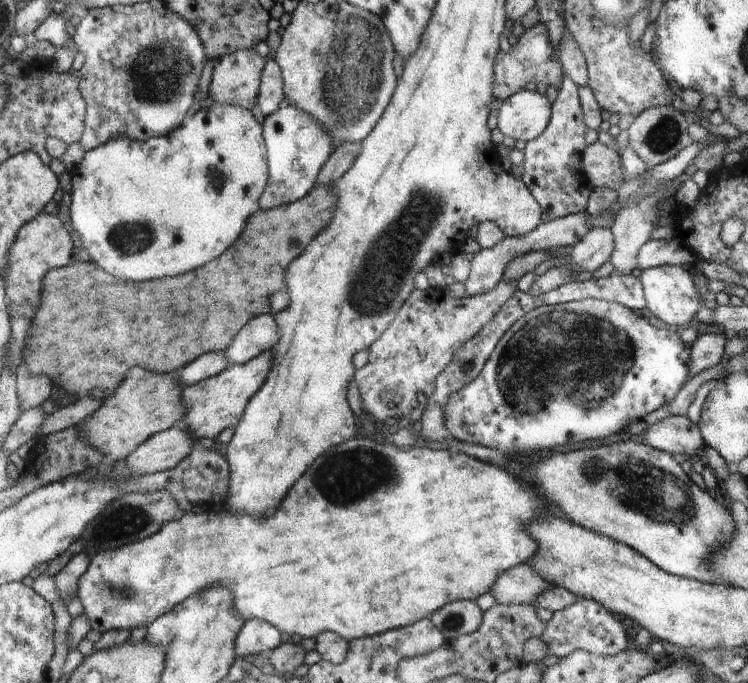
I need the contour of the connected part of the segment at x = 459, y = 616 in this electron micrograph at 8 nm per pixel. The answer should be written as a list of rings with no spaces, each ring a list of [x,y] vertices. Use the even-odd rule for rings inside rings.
[[[468,599],[447,603],[429,616],[449,641],[458,636],[472,634],[482,624],[483,610],[475,601]]]

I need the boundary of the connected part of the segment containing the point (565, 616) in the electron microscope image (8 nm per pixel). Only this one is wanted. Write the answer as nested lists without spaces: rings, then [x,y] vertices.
[[[580,597],[578,602],[574,602],[564,610],[553,612],[547,622],[546,630],[539,637],[547,641],[547,656],[558,656],[558,658],[572,654],[574,650],[584,650],[598,656],[612,656],[626,649],[629,638],[616,615],[608,612],[602,604],[584,597]]]

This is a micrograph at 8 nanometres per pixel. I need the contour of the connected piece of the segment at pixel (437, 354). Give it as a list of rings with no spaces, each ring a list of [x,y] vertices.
[[[512,279],[500,280],[493,290],[486,294],[459,299],[445,296],[443,290],[431,286],[411,292],[410,298],[400,307],[391,326],[367,348],[370,351],[368,364],[356,371],[355,381],[358,384],[364,412],[368,412],[372,420],[380,420],[382,424],[388,418],[399,418],[403,424],[409,424],[410,414],[419,405],[418,392],[421,390],[426,398],[435,394],[435,384],[439,375],[451,364],[459,348],[468,340],[474,339],[488,323],[491,323],[518,291],[518,280]]]

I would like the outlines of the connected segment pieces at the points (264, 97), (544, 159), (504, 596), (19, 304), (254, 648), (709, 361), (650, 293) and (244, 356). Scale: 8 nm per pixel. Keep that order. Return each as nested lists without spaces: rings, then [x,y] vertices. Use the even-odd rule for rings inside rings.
[[[274,59],[268,60],[262,72],[261,91],[259,92],[259,106],[262,114],[267,116],[276,112],[285,102],[284,98],[282,72]]]
[[[564,76],[557,99],[552,106],[551,122],[547,130],[538,138],[526,143],[522,151],[522,180],[539,201],[542,222],[587,212],[588,196],[594,187],[581,163],[584,149],[588,144],[585,140],[587,126],[584,122],[578,87],[570,76]]]
[[[525,563],[503,572],[489,593],[497,604],[534,605],[544,590],[554,586],[551,581],[544,580],[532,565]]]
[[[40,212],[40,214],[31,222],[24,225],[22,231],[20,231],[19,243],[15,246],[15,251],[12,252],[12,268],[10,268],[10,272],[8,272],[7,280],[7,290],[8,296],[10,297],[10,306],[11,306],[11,316],[12,316],[12,326],[13,326],[13,337],[11,340],[10,346],[10,363],[8,364],[7,359],[7,368],[8,370],[12,370],[12,372],[17,372],[18,368],[20,368],[20,364],[22,364],[22,360],[24,359],[24,348],[26,348],[26,338],[30,336],[30,332],[32,332],[32,322],[34,322],[34,316],[36,316],[36,312],[38,312],[38,308],[40,308],[40,284],[44,286],[44,279],[48,271],[52,271],[56,268],[56,266],[68,266],[68,262],[70,262],[70,254],[72,254],[72,240],[70,240],[70,236],[68,236],[68,230],[64,228],[64,224],[62,224],[60,218],[58,218],[58,214],[50,214],[47,212]]]
[[[248,619],[235,640],[237,657],[246,654],[262,654],[281,643],[281,632],[266,620]]]
[[[723,334],[700,335],[691,345],[690,364],[688,366],[688,380],[698,376],[700,372],[713,367],[718,367],[724,356],[726,337]]]
[[[656,266],[642,271],[640,280],[646,293],[648,310],[668,326],[676,326],[676,328],[686,326],[700,308],[696,286],[688,271],[689,269],[682,266]]]
[[[272,314],[255,316],[243,327],[234,342],[224,351],[230,365],[244,364],[261,352],[271,350],[280,340],[280,328]]]

